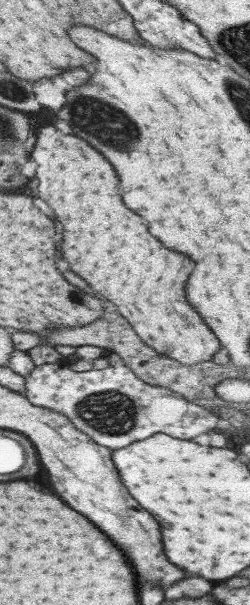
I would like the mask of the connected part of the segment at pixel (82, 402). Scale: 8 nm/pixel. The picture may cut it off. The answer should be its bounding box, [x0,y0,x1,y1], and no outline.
[24,363,219,450]

